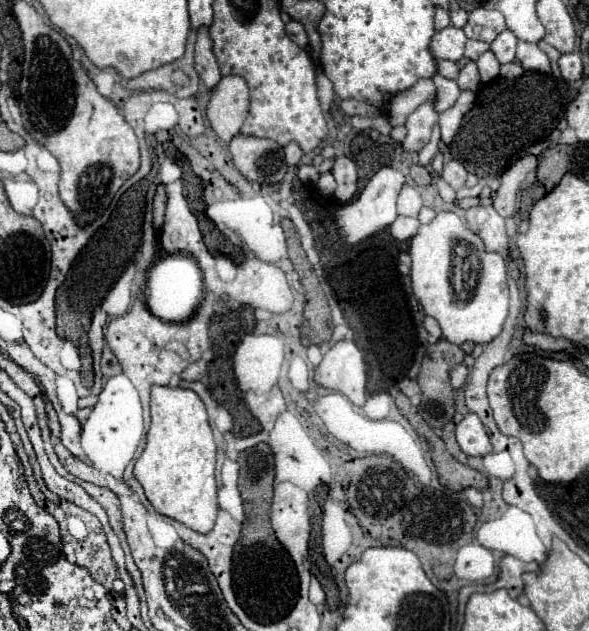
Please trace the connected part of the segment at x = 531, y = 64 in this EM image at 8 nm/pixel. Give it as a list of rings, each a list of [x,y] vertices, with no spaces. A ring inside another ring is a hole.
[[[524,42],[518,44],[518,52],[516,52],[516,58],[520,60],[520,64],[526,68],[526,70],[538,70],[542,74],[550,74],[550,60],[548,56],[538,48],[538,44],[528,44],[530,50],[526,46],[522,46]]]

